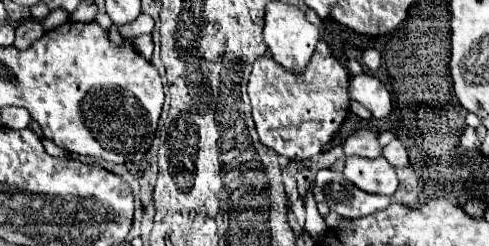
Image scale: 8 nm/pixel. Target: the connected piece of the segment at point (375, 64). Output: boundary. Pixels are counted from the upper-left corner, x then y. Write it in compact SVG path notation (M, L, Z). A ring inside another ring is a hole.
M366 49L362 55L362 63L374 73L380 67L380 53L376 49Z

